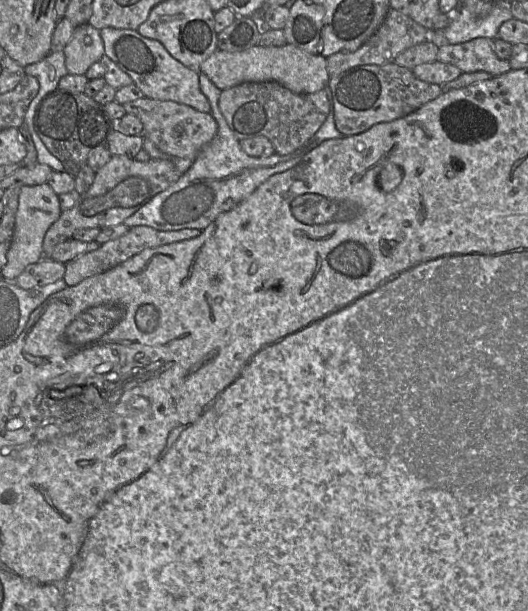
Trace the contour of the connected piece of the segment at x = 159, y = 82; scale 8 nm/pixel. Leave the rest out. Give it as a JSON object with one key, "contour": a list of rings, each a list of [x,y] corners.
{"contour":[[[111,27],[101,29],[100,36],[104,44],[104,56],[132,78],[144,97],[174,101],[200,112],[210,113],[210,103],[200,90],[199,71],[190,69],[173,58],[159,41],[143,37],[137,30]]]}

